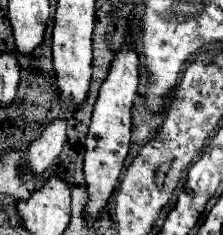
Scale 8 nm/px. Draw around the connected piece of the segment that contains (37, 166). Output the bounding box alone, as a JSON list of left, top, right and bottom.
[24,120,66,176]

